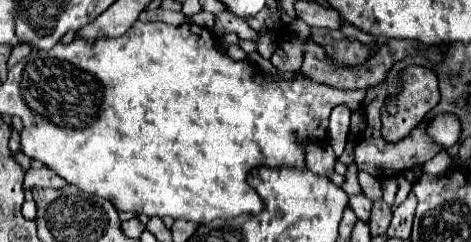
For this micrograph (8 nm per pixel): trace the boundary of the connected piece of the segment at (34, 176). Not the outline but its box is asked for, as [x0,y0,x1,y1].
[24,167,66,189]

